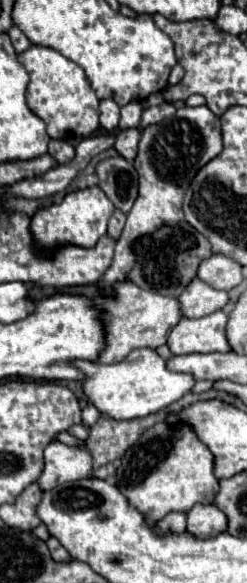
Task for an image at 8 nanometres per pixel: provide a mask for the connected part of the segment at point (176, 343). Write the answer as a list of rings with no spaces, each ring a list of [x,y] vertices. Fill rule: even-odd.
[[[218,310],[204,318],[182,318],[168,334],[168,348],[172,354],[208,354],[208,352],[228,352],[226,340],[226,320],[228,316]]]

